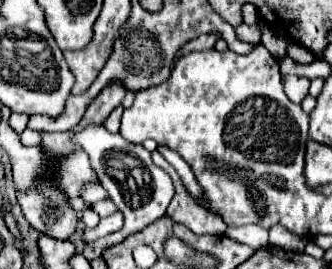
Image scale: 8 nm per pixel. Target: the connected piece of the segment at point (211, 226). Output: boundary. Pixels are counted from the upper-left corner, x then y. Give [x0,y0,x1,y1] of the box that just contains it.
[151,150,227,234]

